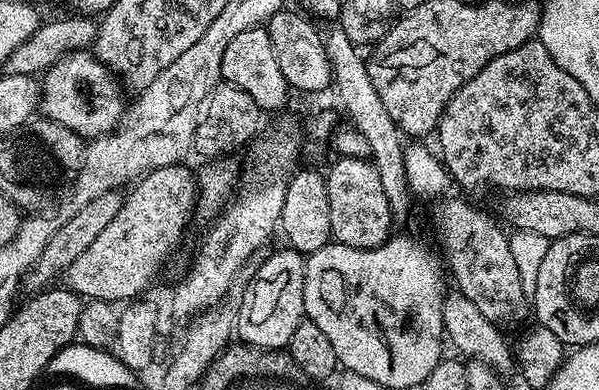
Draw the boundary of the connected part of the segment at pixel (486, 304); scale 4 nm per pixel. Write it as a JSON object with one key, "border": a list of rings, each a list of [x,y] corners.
{"border":[[[460,199],[444,202],[436,213],[436,223],[439,226],[438,233],[449,276],[451,280],[453,277],[455,288],[481,310],[482,317],[496,327],[509,329],[508,327],[522,322],[527,313],[529,316],[530,299],[522,289],[518,265],[515,264],[514,256],[511,254],[507,232],[503,232],[490,216]]]}

